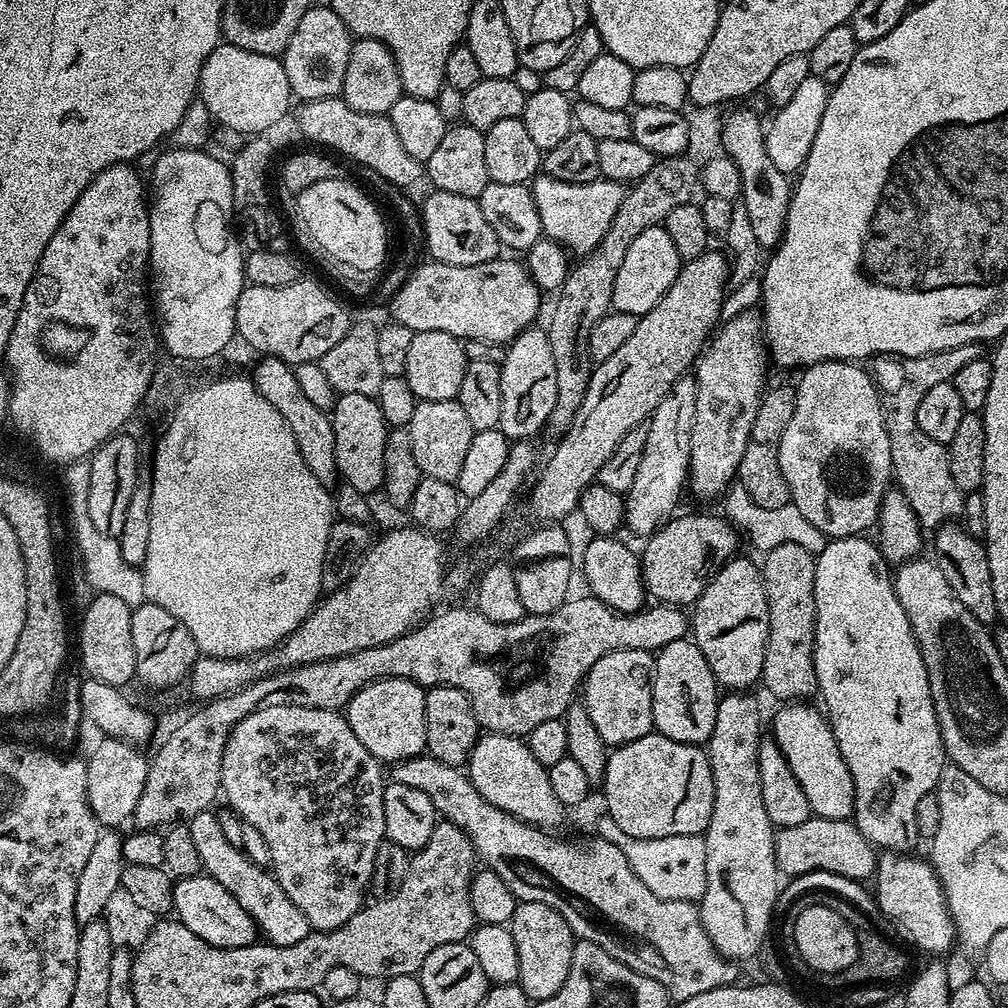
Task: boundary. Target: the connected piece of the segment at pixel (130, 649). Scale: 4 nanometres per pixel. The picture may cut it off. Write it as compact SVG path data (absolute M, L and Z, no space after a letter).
M96 594L89 609L79 617L80 660L87 675L93 680L101 680L110 686L123 689L124 684L136 680L136 655L134 638L130 634L132 608L113 594Z

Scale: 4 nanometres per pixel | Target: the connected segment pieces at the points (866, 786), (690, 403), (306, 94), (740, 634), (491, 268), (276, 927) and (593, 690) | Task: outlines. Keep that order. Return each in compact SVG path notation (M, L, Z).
M863 535L841 536L832 538L825 543L821 552L815 553L816 569L814 570L814 606L816 607L816 641L812 647L814 670L816 671L816 686L818 696L824 699L823 711L828 717L834 738L838 742L838 750L842 750L842 758L852 775L854 794L856 795L856 810L854 823L858 831L865 836L877 849L890 852L911 853L918 843L914 810L918 810L918 798L927 792L936 791L936 783L946 766L944 743L938 726L938 718L934 710L934 702L930 694L930 682L926 674L926 666L922 662L922 654L918 650L918 642L912 633L910 622L906 618L906 610L902 610L902 602L898 602L898 594L893 577L890 575L890 565L875 543L872 544Z
M692 374L679 376L666 390L666 398L646 421L648 433L642 450L642 462L634 473L634 484L624 496L623 523L636 536L647 538L677 515L680 494L686 490L690 466L690 434L694 426L694 402L698 402L696 377Z
M310 6L306 14L302 14L294 35L282 53L291 95L300 102L340 96L344 90L346 66L350 62L353 43L352 33L332 8Z
M737 554L727 560L712 575L712 581L706 590L697 598L690 612L690 636L696 641L698 650L702 650L717 685L724 690L748 690L752 683L762 677L762 666L766 658L766 642L770 634L770 614L768 599L764 589L764 574L759 563L747 560L743 554Z
M497 258L474 266L454 266L435 262L417 263L405 280L405 284L394 294L390 301L391 319L397 324L406 326L413 334L442 330L451 336L457 336L462 342L477 340L491 344L507 345L524 328L537 323L536 315L540 312L540 287L532 280L527 267L516 260Z
M215 811L200 812L191 817L186 824L194 840L195 849L200 859L200 867L207 875L213 876L234 898L238 898L238 906L254 918L259 935L274 946L294 946L294 942L302 942L309 934L308 919L294 902L282 890L275 875L267 867L255 864L244 853L243 848L233 846L222 834L222 826Z
M614 650L589 670L582 681L582 703L605 744L629 744L648 735L652 727L652 674L656 657L646 650Z

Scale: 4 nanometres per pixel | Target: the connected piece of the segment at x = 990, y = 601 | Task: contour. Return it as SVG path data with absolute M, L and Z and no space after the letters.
M960 522L941 524L935 529L934 536L936 536L934 562L942 570L942 574L946 574L946 582L950 582L950 590L958 594L958 602L962 602L962 606L966 606L966 610L970 610L970 614L974 614L974 618L978 618L980 624L995 625L998 613L994 586L990 578L987 547L977 537L971 536Z

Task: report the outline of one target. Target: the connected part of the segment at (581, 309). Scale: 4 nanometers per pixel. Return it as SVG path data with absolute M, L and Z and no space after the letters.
M685 154L657 159L650 174L627 189L622 206L618 206L618 214L614 214L614 222L610 222L610 230L606 230L606 238L602 238L602 242L598 242L598 246L588 252L588 255L571 265L566 282L558 289L556 305L552 308L552 321L546 324L558 378L558 398L554 402L554 410L550 410L546 425L546 432L553 438L563 436L570 422L574 422L574 414L578 414L578 406L582 406L586 398L586 386L590 386L594 367L593 360L588 357L590 330L594 330L598 321L608 315L612 308L614 278L626 258L626 250L630 250L630 242L634 242L634 238L638 238L642 230L663 225L666 214L670 214L674 206L689 203L695 197L692 195L696 188L698 192L702 168L690 157L691 155Z

